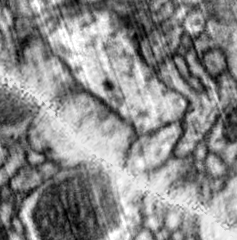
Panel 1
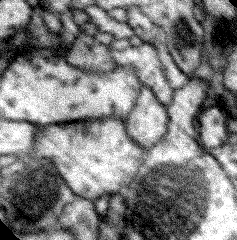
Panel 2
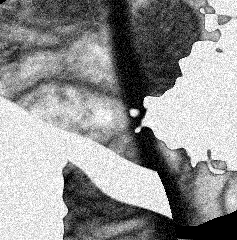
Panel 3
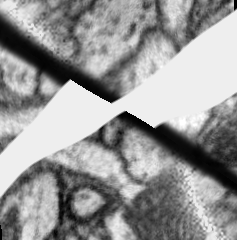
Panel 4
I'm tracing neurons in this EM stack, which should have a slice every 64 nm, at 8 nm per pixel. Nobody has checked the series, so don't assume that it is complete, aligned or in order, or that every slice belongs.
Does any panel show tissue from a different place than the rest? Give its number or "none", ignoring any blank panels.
none

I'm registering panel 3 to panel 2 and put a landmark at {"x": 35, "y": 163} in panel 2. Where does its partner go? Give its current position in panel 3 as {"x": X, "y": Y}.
{"x": 86, "y": 31}

